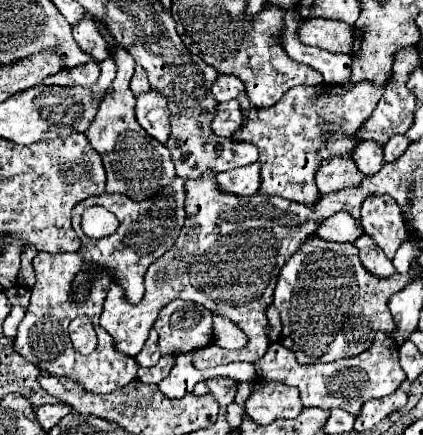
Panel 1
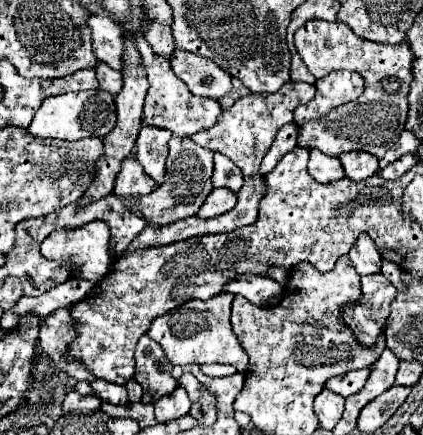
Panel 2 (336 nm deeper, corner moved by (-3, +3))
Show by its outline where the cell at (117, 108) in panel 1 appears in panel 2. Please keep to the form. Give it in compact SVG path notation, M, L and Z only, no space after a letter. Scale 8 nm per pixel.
M130 155L122 161L120 173L116 175L114 193L124 197L136 197L136 195L148 195L156 187L156 181L146 175L142 165L138 165L136 157Z

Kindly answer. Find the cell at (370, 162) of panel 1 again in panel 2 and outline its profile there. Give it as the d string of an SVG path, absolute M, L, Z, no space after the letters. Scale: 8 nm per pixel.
M350 151L340 155L342 167L346 171L346 177L352 181L364 181L378 171L378 159L366 151Z

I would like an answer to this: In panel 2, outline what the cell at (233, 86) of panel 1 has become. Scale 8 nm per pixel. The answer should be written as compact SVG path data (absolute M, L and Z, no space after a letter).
M176 49L170 63L174 73L188 85L188 89L200 97L222 99L232 91L232 77L206 57Z

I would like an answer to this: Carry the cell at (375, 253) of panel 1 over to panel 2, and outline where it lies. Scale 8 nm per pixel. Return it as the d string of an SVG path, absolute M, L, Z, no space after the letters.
M372 273L362 277L362 293L364 297L354 305L354 313L344 313L344 317L358 341L370 345L384 331L390 303L396 297L396 287L384 277L384 273Z

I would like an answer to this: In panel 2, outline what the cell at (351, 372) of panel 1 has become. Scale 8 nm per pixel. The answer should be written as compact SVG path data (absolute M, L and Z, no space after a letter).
M360 369L360 371L350 371L350 373L344 373L342 377L332 377L324 383L326 389L342 395L342 397L350 397L358 391L362 391L362 387L366 385L370 377L370 369Z

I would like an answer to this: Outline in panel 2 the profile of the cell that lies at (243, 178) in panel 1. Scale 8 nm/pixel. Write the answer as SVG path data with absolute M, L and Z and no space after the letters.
M214 189L214 191L208 195L208 199L204 201L204 205L200 207L198 217L200 217L200 219L218 217L218 215L230 211L230 209L236 205L236 201L238 201L238 195L236 195L234 191L230 193L230 189Z

